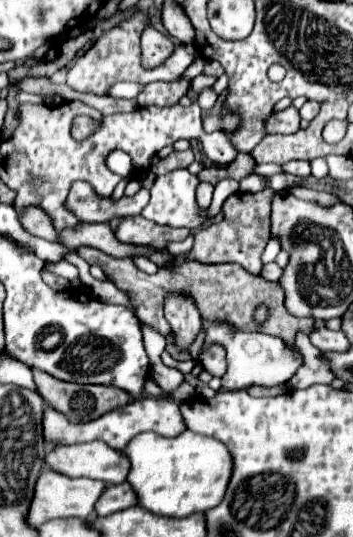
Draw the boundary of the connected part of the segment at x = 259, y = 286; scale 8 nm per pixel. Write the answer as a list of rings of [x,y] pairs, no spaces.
[[[80,247],[78,255],[82,259],[86,259],[90,265],[102,267],[104,273],[122,291],[126,291],[130,295],[130,301],[134,303],[136,315],[140,317],[140,321],[150,325],[164,337],[172,335],[170,325],[166,323],[164,313],[162,313],[162,297],[170,289],[182,289],[182,293],[190,293],[196,299],[200,313],[204,313],[204,317],[208,321],[224,321],[224,323],[232,325],[232,329],[238,329],[238,331],[256,331],[258,329],[256,325],[252,325],[252,309],[260,303],[266,303],[270,307],[270,321],[262,327],[262,331],[266,331],[270,335],[278,335],[286,345],[294,345],[296,333],[302,331],[302,333],[310,335],[314,331],[312,317],[298,319],[286,311],[284,289],[282,289],[280,281],[266,281],[262,275],[248,273],[242,265],[234,265],[234,263],[204,265],[204,263],[196,263],[196,261],[184,261],[184,263],[174,265],[172,269],[160,269],[156,275],[146,275],[134,267],[132,259],[116,259],[94,247]]]

